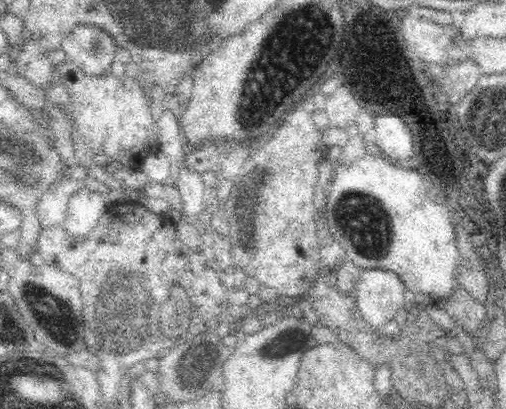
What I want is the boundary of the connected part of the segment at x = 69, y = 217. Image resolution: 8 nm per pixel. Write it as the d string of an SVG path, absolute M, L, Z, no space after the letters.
M87 185L75 190L65 206L63 226L75 236L83 238L95 228L97 220L109 202L109 196L91 192Z

